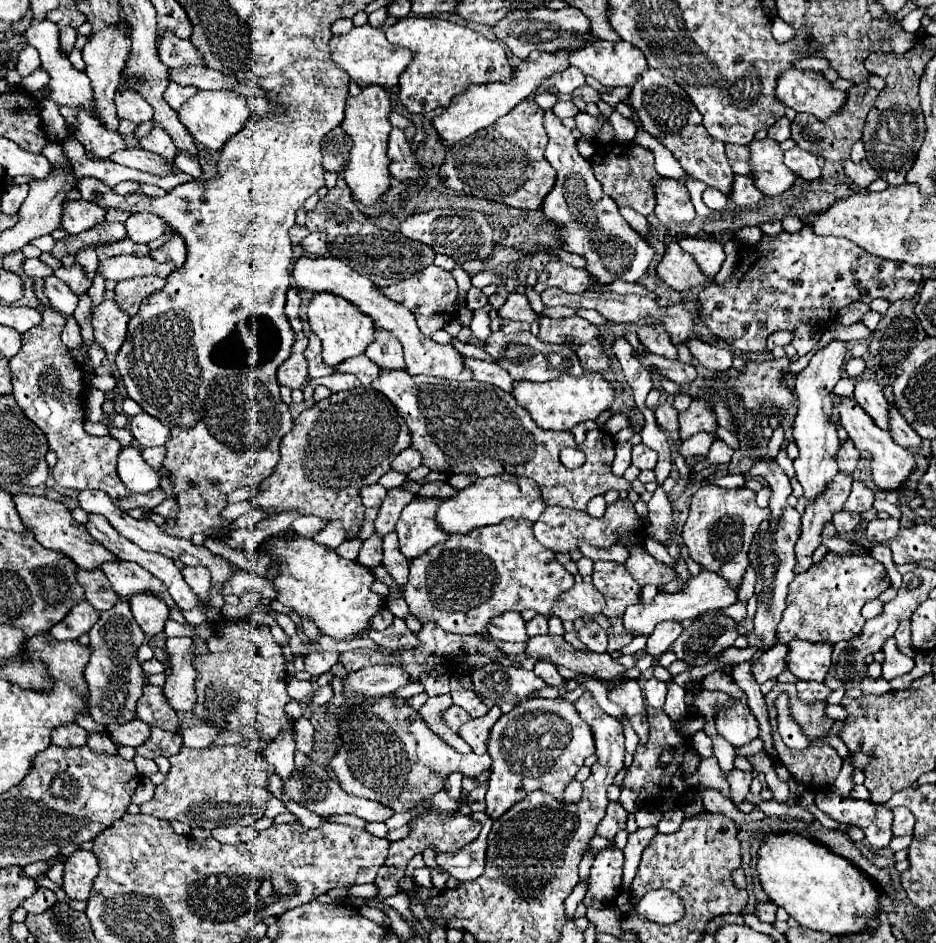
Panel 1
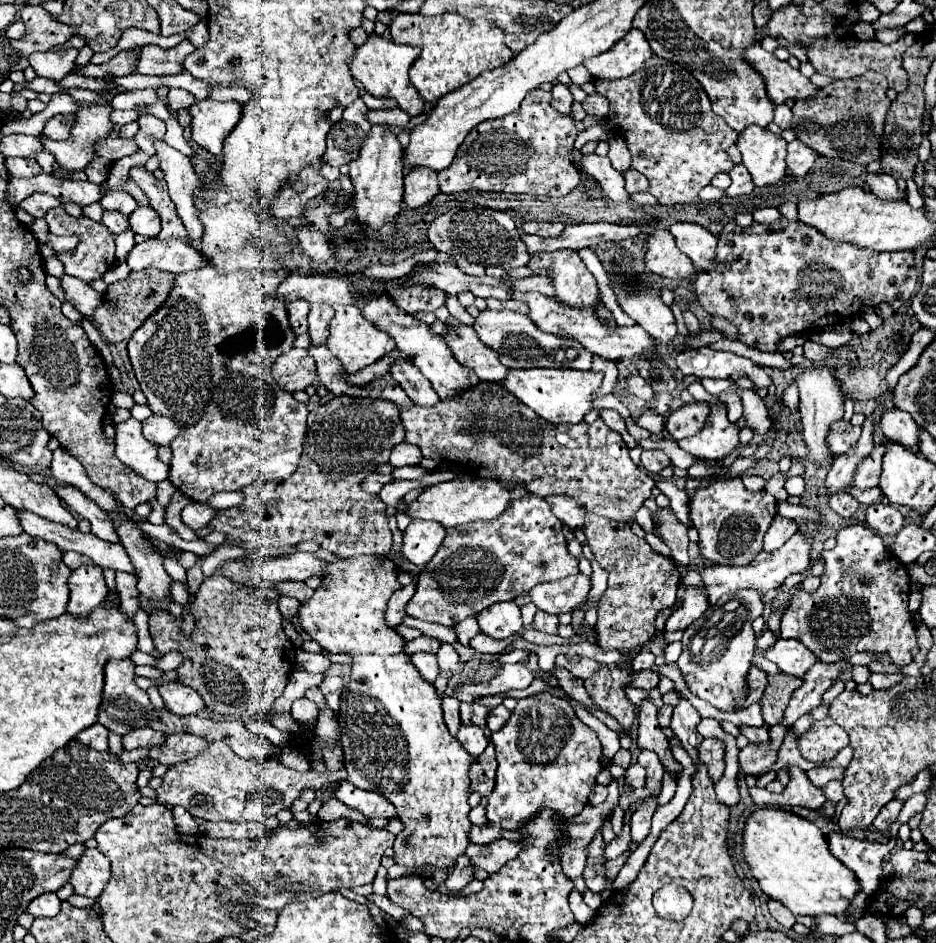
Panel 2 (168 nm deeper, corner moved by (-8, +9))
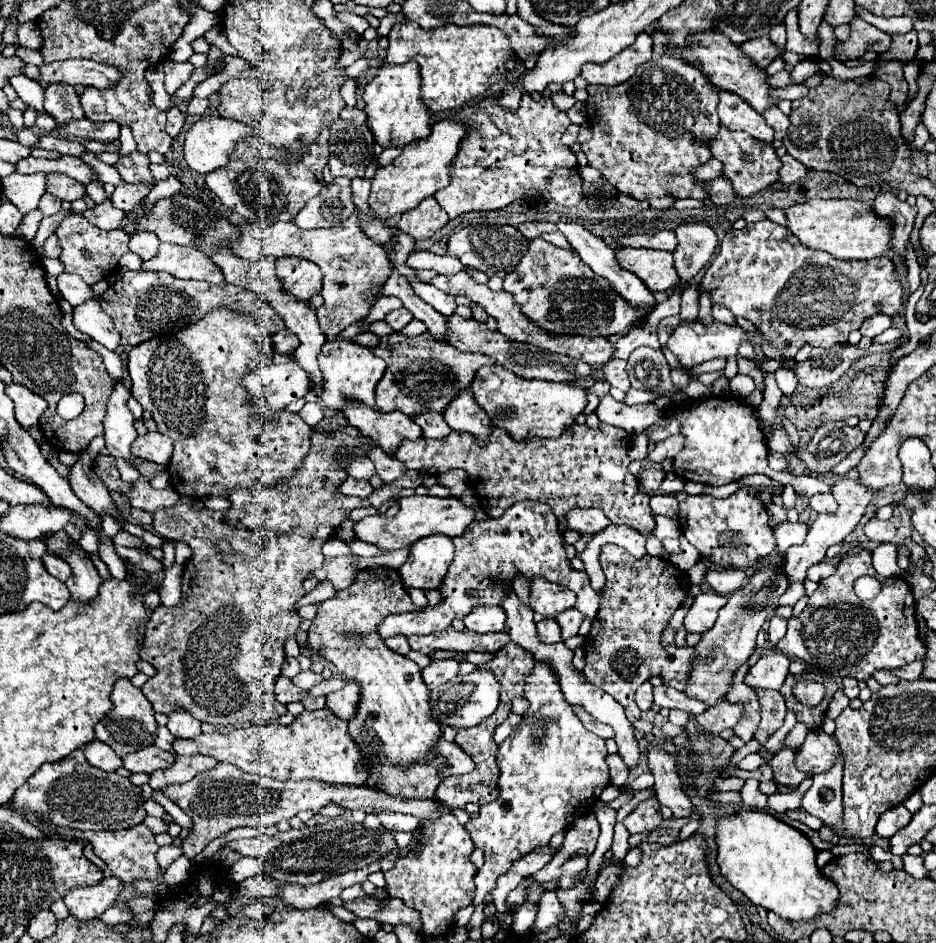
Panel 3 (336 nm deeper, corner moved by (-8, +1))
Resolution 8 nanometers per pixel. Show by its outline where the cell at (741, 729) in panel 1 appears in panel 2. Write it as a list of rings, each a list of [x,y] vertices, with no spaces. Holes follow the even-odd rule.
[[[740,590],[740,594],[724,594],[716,606],[710,606],[696,622],[692,622],[682,636],[682,654],[678,658],[678,668],[698,698],[710,702],[712,706],[736,712],[750,690],[746,674],[752,664],[756,650],[756,636],[752,630],[752,620],[758,618],[764,610],[762,594],[756,590]]]

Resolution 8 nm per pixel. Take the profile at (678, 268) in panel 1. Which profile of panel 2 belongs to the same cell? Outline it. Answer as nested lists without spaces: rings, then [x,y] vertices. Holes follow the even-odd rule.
[[[652,230],[648,238],[646,268],[666,278],[690,278],[696,274],[692,260],[678,250],[670,230]]]

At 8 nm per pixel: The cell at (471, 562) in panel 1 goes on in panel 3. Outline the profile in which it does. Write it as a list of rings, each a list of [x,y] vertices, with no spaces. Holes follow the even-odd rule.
[[[518,502],[516,506],[508,508],[502,518],[490,518],[486,522],[470,522],[462,536],[454,538],[456,554],[444,578],[444,586],[440,592],[444,602],[440,606],[428,606],[416,614],[394,614],[380,622],[378,636],[388,640],[392,636],[412,636],[412,634],[432,634],[436,630],[444,630],[450,626],[454,618],[464,618],[472,606],[498,606],[500,598],[504,596],[504,586],[492,586],[486,576],[496,576],[500,584],[512,582],[516,574],[532,578],[546,578],[548,582],[562,584],[576,594],[576,608],[590,620],[598,614],[600,598],[592,590],[588,574],[576,572],[570,568],[570,560],[564,552],[562,534],[556,530],[556,516],[552,514],[550,506],[544,502]]]

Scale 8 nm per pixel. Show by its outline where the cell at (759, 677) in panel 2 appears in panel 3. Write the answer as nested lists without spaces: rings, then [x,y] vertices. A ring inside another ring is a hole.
[[[718,702],[704,714],[696,716],[696,732],[702,736],[716,736],[724,728],[734,728],[736,722],[740,720],[740,714],[742,714],[740,704]]]

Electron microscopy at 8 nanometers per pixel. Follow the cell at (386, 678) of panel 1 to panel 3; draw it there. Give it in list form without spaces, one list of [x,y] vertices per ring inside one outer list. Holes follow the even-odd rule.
[[[440,660],[440,662],[432,662],[422,672],[422,678],[424,678],[426,686],[432,690],[432,688],[448,682],[450,678],[454,678],[458,672],[460,672],[460,664],[456,660]]]

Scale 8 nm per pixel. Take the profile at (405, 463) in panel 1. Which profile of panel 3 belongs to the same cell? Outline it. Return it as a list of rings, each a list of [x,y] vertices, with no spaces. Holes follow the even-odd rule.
[[[374,448],[374,450],[368,450],[368,458],[372,460],[374,468],[376,468],[376,474],[380,476],[380,480],[384,484],[390,484],[394,482],[396,478],[400,478],[406,470],[398,464],[398,458],[388,458],[380,448]]]

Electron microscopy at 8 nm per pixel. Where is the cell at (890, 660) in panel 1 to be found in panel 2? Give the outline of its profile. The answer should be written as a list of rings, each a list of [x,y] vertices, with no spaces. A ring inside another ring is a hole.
[[[850,524],[836,534],[836,546],[832,550],[824,550],[822,558],[826,562],[822,584],[818,590],[804,592],[796,588],[790,600],[788,610],[782,616],[782,638],[796,638],[806,644],[822,662],[838,662],[854,652],[888,652],[892,664],[910,664],[910,650],[916,646],[914,622],[908,612],[908,596],[910,596],[910,576],[906,566],[884,546],[882,538],[874,534],[864,524]]]

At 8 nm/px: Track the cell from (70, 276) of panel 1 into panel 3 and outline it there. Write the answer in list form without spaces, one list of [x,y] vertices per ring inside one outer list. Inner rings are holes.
[[[72,214],[64,218],[64,222],[56,230],[56,236],[60,238],[60,246],[62,246],[60,260],[66,272],[78,274],[90,286],[104,280],[118,268],[118,260],[122,254],[128,252],[128,242],[130,242],[130,234],[126,234],[124,230],[110,230],[110,232],[100,230],[90,222],[84,222],[80,214]]]

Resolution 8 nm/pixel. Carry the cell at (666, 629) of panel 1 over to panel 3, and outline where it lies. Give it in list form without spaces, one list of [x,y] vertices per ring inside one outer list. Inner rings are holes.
[[[702,592],[700,596],[694,598],[692,608],[688,610],[686,618],[684,618],[684,626],[688,632],[706,632],[714,626],[716,618],[718,618],[718,610],[726,604],[726,598],[720,594],[708,594]]]

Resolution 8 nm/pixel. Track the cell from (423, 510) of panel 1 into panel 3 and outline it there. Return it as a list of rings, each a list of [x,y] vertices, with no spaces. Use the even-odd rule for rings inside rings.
[[[432,534],[410,546],[410,558],[400,568],[400,576],[406,588],[438,590],[454,558],[452,538],[444,534]]]

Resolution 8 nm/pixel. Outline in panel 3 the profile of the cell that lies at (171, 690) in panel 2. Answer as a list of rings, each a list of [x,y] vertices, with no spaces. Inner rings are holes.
[[[176,710],[176,714],[168,716],[168,730],[174,738],[196,738],[200,734],[200,722],[192,718],[192,714],[184,710]]]

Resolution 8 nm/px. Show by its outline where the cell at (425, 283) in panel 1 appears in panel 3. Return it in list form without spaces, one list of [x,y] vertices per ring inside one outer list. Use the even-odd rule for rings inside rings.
[[[400,308],[400,310],[392,310],[390,314],[386,314],[384,320],[390,324],[390,328],[394,332],[400,332],[412,320],[412,314],[406,308]]]

